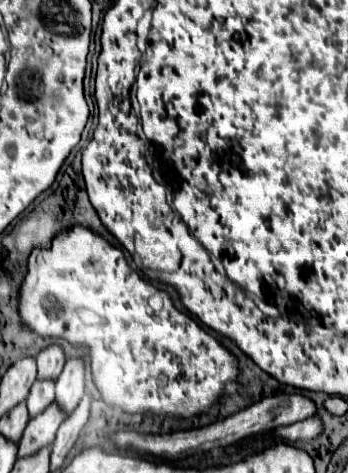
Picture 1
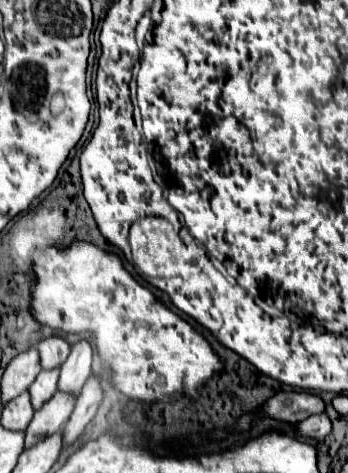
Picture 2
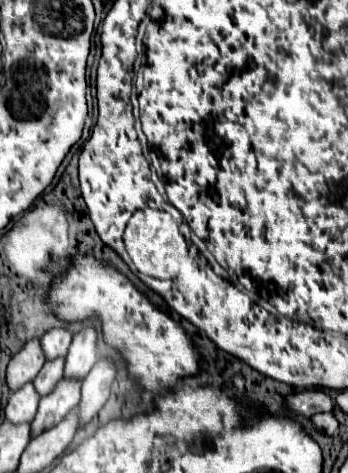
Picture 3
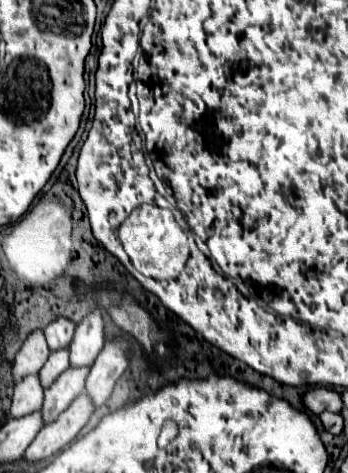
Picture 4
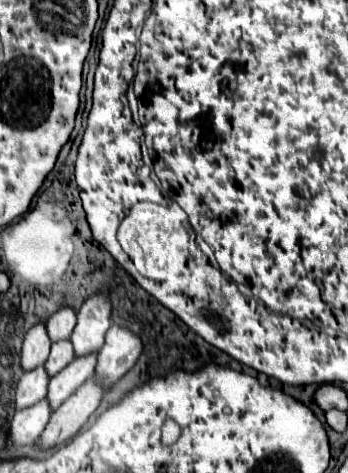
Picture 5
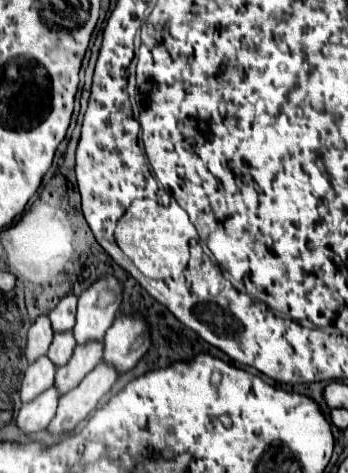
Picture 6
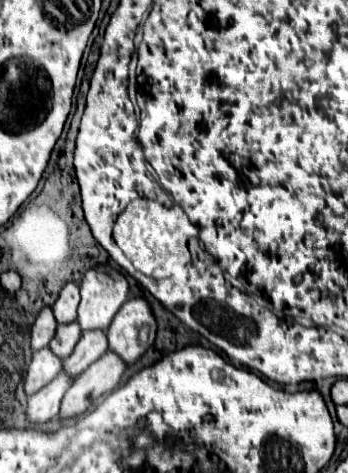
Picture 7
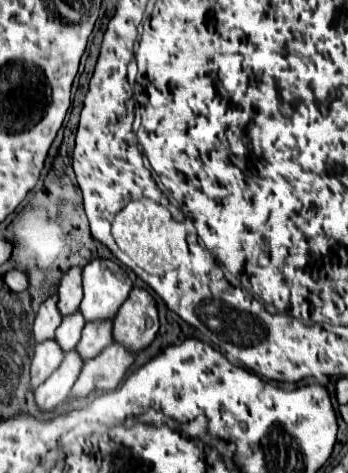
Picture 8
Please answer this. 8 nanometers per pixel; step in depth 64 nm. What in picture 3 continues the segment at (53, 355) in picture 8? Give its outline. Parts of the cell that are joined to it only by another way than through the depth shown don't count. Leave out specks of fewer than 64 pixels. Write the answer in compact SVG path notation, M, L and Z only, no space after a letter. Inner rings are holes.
M28 382L22 388L18 388L6 406L6 420L18 424L18 422L30 422L36 416L40 404L40 394L36 392L34 384Z

